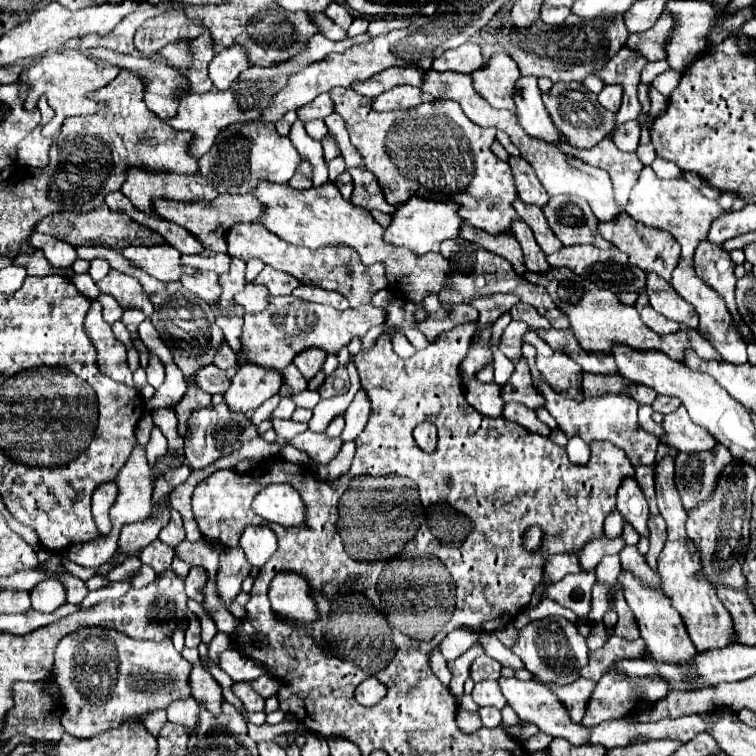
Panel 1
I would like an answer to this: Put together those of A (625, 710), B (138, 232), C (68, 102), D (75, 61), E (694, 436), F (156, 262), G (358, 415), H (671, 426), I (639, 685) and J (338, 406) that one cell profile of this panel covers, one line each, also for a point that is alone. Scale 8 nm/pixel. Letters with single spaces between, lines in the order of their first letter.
A I
B
C D
E H
F
G
J

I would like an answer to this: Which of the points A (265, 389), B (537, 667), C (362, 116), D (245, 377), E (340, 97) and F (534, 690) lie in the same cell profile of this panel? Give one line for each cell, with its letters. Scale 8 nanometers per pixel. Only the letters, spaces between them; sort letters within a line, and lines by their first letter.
A D
B
C E
F

